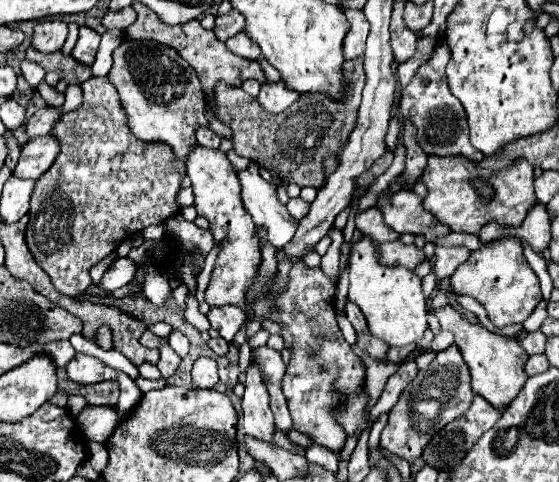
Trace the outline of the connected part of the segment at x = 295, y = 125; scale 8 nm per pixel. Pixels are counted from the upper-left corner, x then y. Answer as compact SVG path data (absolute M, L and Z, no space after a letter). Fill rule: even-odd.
M362 57L346 61L344 77L350 85L346 91L346 101L334 101L320 93L304 93L294 105L288 107L288 111L280 115L266 113L258 105L256 97L248 95L244 89L228 87L224 81L218 81L218 119L232 129L234 149L242 151L248 159L256 159L260 165L270 169L272 181L276 185L298 183L300 187L310 185L320 189L326 183L326 175L322 173L322 161L330 153L340 155L350 137L350 131L356 127L360 95L366 83ZM288 151L292 151L292 157L288 155Z

